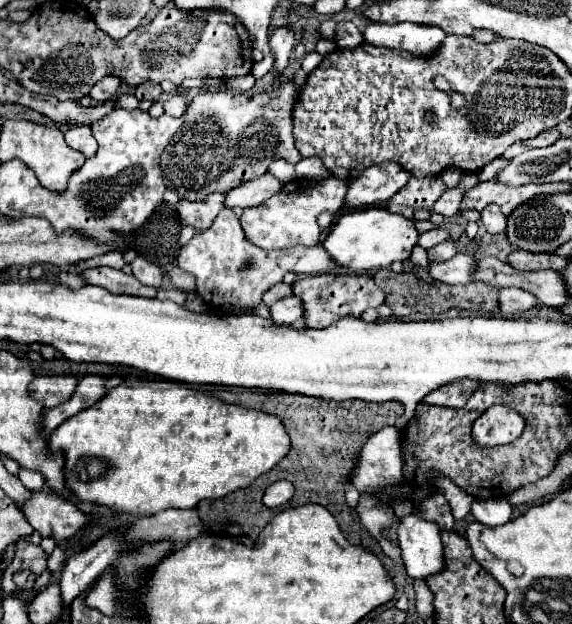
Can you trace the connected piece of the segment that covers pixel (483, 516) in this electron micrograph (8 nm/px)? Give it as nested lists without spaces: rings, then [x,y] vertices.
[[[487,499],[487,501],[473,501],[471,513],[475,521],[483,525],[503,525],[511,519],[513,507],[505,499]]]

